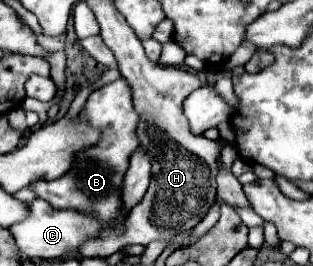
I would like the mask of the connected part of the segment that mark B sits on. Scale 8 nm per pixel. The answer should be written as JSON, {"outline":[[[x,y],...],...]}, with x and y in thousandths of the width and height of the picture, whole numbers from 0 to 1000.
{"outline":[[[377,293],[313,338],[300,338],[275,391],[256,414],[249,444],[294,481],[319,489],[319,534],[294,556],[249,571],[236,624],[185,677],[121,677],[89,707],[166,767],[166,782],[230,782],[243,797],[268,797],[300,812],[319,835],[358,835],[390,812],[390,684],[409,639],[415,579],[447,549],[435,526],[435,466],[447,436],[435,436],[435,406],[422,406],[422,346],[409,346],[409,316],[396,293]]]}

